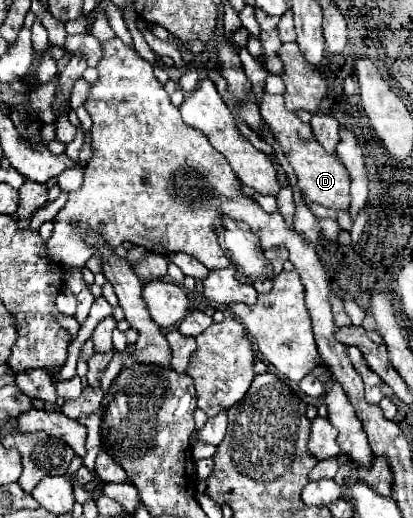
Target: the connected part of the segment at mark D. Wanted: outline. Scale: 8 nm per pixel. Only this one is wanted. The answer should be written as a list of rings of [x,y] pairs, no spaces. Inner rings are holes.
[[[264,92],[262,102],[258,104],[262,112],[262,120],[270,126],[276,142],[280,144],[286,160],[294,168],[296,174],[296,184],[304,196],[306,202],[318,202],[326,208],[348,208],[350,204],[350,176],[346,168],[340,164],[340,160],[334,154],[328,154],[314,138],[312,128],[304,124],[296,114],[288,112],[284,106],[284,96],[282,94],[268,94]]]

